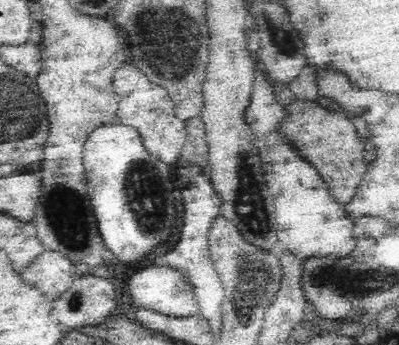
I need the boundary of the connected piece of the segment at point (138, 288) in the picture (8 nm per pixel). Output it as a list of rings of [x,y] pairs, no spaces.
[[[136,266],[127,279],[126,289],[127,293],[131,294],[133,307],[144,307],[172,316],[196,316],[191,288],[187,286],[187,281],[184,281],[171,267]]]

